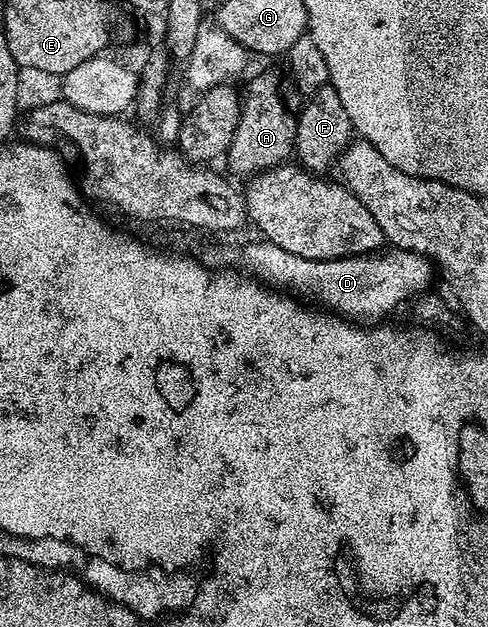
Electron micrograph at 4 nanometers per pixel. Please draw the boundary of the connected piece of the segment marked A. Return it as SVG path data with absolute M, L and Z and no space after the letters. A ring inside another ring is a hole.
M265 70L257 74L245 86L245 94L240 95L241 115L233 132L233 143L229 145L230 175L252 176L264 170L274 170L294 153L293 141L297 135L297 120L294 111L289 111L281 103L281 78ZM233 173L233 174L232 174Z

